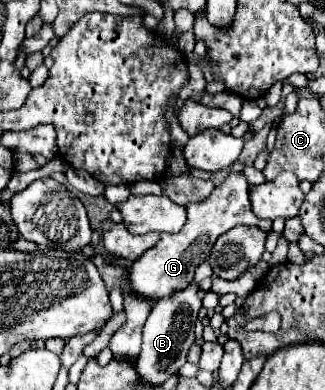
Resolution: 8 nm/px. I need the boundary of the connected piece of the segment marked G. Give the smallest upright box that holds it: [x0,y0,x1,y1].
[126,172,264,302]

